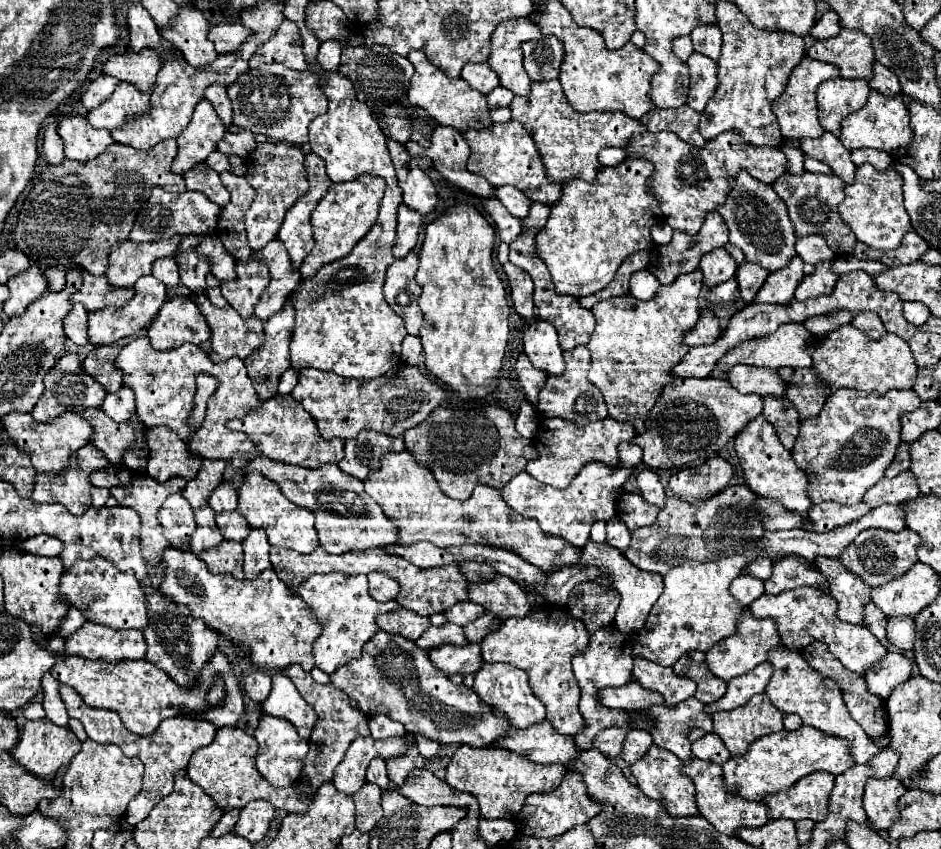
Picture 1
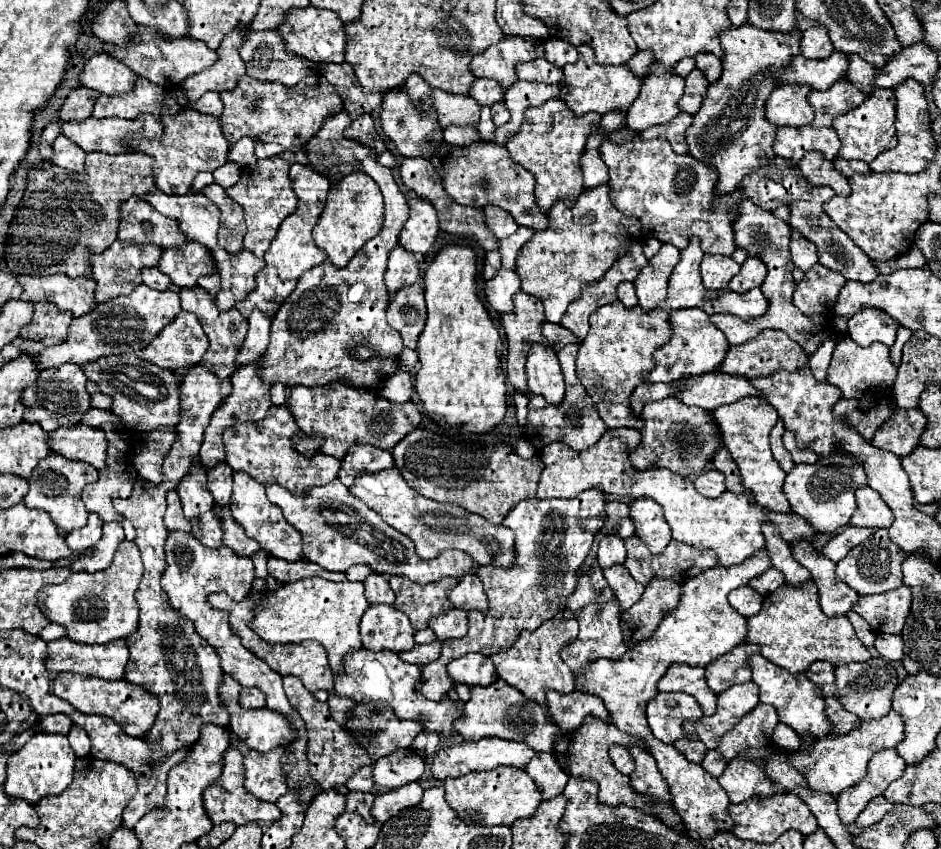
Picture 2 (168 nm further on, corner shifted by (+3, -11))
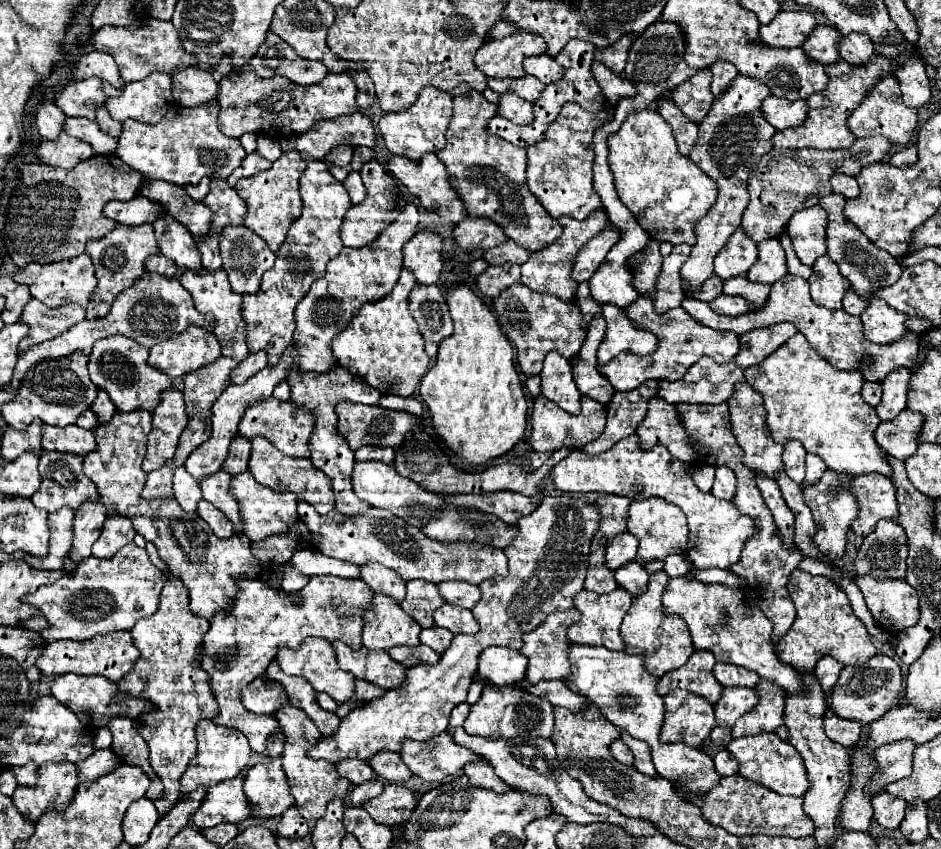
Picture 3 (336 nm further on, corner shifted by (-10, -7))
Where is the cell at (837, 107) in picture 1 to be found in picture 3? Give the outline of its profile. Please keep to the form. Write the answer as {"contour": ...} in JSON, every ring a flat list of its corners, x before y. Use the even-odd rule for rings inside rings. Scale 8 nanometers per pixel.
{"contour":[[913,48,913,50,899,54,895,60,891,60,891,58,887,60,885,56,873,56,873,60,869,60,863,68,855,68,855,66,847,64,845,60,829,64,827,72,829,72,831,80,829,80,827,88,823,92,815,92,811,98,807,98,807,104,809,104,807,120,801,126,779,130,773,136,773,146,775,148,791,148,791,150,799,150,799,148,845,150,845,148,849,148,855,140,853,132,847,128,849,114,861,106,863,98,877,86,875,82,879,82,887,74,895,74,895,66,901,66,909,60,921,60,919,48]]}

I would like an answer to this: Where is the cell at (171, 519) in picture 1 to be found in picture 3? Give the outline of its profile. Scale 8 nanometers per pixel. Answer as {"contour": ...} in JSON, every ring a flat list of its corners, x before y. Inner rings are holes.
{"contour":[[177,468,175,470,173,494,175,494,177,502,181,504,181,508,185,512,197,512,199,500,203,500,201,486,195,484,195,480,191,480,191,474,185,468]]}

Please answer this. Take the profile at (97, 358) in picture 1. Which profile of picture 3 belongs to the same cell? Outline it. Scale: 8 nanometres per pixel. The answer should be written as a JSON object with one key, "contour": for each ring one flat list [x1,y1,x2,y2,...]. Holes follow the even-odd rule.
{"contour":[[99,390,95,404,91,404,91,410,95,410,95,414,99,416,99,424,101,424,101,422,109,422,113,418,113,414,117,412,117,406,113,404,113,400,107,396,105,390]]}

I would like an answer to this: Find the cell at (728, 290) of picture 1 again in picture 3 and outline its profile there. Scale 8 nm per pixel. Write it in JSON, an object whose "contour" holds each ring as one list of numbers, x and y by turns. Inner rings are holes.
{"contour":[[641,296,639,300,635,300,635,304,627,306,625,312,631,312,631,316,635,316,639,320,639,324,643,324,645,328,651,328,651,332,655,332,655,336,659,336,659,348,657,348,655,356,623,354,623,356,615,356,615,360,611,360,611,364,607,364,607,368,599,368,599,372,619,392,633,390,649,378,679,380,679,376,683,376,683,372,687,372,687,368,703,356,709,356,715,362,725,364,725,362,731,362,739,352,739,336,735,332,711,330,711,328,699,324,697,320,693,320,691,316,687,316,687,312,683,308,673,308,673,310,667,310,665,314,657,314,651,304,651,298]]}

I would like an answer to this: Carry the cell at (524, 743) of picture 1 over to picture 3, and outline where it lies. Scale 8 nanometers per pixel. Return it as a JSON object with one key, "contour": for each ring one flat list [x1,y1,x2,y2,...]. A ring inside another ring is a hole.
{"contour":[[447,732,427,742,407,740,399,754,411,772,427,782,441,782,443,778,457,774,465,764,483,760,479,754,453,742]]}

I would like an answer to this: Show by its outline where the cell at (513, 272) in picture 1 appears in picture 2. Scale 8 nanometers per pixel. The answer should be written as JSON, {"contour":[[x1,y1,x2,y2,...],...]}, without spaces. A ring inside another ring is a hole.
{"contour":[[498,270,492,280,484,284,486,302,496,312,510,312,512,310,512,296,520,290,520,280,514,270]]}

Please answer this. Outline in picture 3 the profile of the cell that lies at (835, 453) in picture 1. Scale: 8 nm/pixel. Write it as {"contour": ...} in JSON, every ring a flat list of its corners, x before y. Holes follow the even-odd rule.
{"contour":[[827,468,819,482,803,488,803,498,809,504,809,508,815,516,815,524,817,524,815,544,823,554,829,554,831,560,835,560,837,556,843,556,845,544,847,544,847,532,851,530,851,524,859,514,855,494,851,492,851,480,853,478,855,478,855,474,835,472,831,468]]}

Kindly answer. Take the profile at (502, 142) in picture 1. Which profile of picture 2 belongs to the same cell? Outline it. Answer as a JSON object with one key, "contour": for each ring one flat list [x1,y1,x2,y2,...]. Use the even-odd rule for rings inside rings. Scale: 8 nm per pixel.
{"contour":[[444,142,442,146,438,146,438,152,434,152,430,162,438,170,444,182,444,190,458,204,476,208,494,204,510,212,510,216,514,216,518,226,532,228,534,232,546,230,548,218,538,210,534,200,534,176,510,160,510,152,506,150,506,146,486,142,470,146,450,146]]}

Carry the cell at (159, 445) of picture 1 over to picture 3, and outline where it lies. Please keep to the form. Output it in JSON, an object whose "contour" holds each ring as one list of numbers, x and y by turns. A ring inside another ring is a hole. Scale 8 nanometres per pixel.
{"contour":[[169,388,163,392,163,400,159,408,153,412,153,430,149,432,147,454,143,460,143,470,153,472,161,468,175,454,181,432,187,426,187,412,183,394,177,388]]}

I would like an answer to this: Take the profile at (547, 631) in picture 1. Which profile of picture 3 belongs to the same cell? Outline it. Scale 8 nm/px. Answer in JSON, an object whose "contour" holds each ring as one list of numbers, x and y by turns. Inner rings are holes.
{"contour":[[571,608,567,612,555,612,551,614,545,624,541,624,539,628,535,628,533,632,527,632,523,636,523,648,519,650,527,660,527,672,525,672,525,680,529,684,537,684,541,678,543,680,551,680,551,678,567,678,571,674,571,662,569,662,569,650,571,650,571,642,567,638,567,630,571,624,579,622,581,614,577,612,577,608]]}

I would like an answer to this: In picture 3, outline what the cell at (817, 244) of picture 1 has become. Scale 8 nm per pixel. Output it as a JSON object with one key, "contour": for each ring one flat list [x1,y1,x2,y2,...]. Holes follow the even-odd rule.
{"contour":[[819,206,795,212,787,224,797,258,807,266,813,266,813,262,825,254,825,224,827,212]]}

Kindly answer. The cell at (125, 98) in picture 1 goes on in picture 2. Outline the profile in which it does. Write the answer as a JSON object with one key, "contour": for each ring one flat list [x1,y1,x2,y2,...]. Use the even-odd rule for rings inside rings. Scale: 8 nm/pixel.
{"contour":[[138,80,138,84,124,94,118,96,100,96,94,104,94,118,118,116,126,120,136,120,144,112,162,112,164,90,158,84,150,84,148,80]]}

